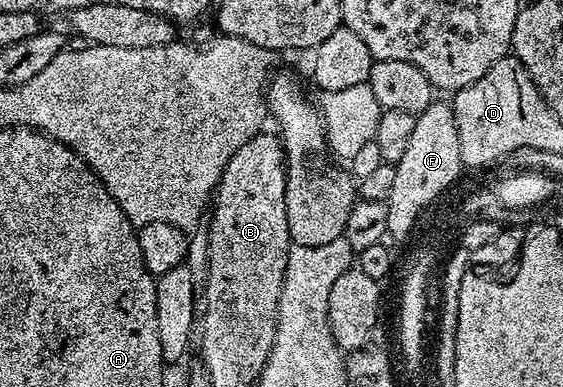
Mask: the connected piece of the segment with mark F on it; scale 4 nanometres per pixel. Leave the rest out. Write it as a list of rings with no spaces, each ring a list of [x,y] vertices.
[[[434,102],[416,117],[415,131],[407,141],[407,150],[395,166],[395,183],[388,198],[387,233],[401,242],[408,241],[419,210],[431,196],[436,196],[445,185],[460,181],[463,165],[459,154],[459,134],[453,109],[448,103]]]

